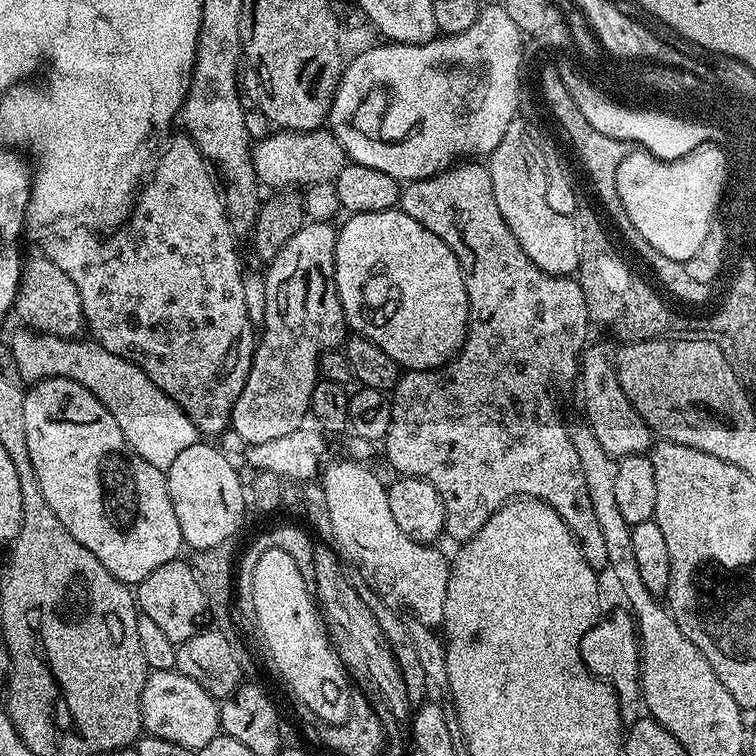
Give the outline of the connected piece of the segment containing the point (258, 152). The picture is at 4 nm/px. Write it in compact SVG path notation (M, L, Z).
M276 130L259 141L251 149L251 153L257 181L264 186L269 184L272 190L292 190L297 186L307 186L327 180L335 181L336 175L343 170L345 164L349 163L344 148L330 130L312 132Z

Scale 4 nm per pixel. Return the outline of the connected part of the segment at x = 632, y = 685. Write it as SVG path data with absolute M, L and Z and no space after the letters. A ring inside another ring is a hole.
M631 611L612 612L608 617L597 619L582 638L580 657L593 676L611 684L620 700L620 719L631 726L642 716L642 693L640 690L640 637Z

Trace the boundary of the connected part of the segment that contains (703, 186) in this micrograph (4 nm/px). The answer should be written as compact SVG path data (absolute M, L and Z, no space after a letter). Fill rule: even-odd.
M696 148L696 152L692 152L688 160L680 160L680 164L659 164L649 156L632 156L632 160L624 160L624 168L618 168L616 178L618 198L622 198L622 207L630 214L634 230L667 258L680 261L693 258L720 192L724 178L723 156L708 148Z

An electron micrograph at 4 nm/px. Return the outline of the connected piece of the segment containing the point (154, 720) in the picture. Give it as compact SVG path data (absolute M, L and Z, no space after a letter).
M175 670L149 671L146 686L142 690L141 729L147 735L166 738L166 742L178 742L198 750L206 746L221 731L220 704L194 678Z

